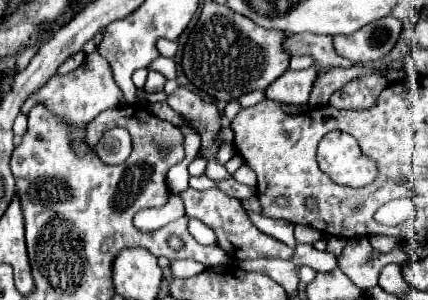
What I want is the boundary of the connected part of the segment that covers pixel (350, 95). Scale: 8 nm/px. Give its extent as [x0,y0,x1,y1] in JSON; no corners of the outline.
[329,75,387,109]

